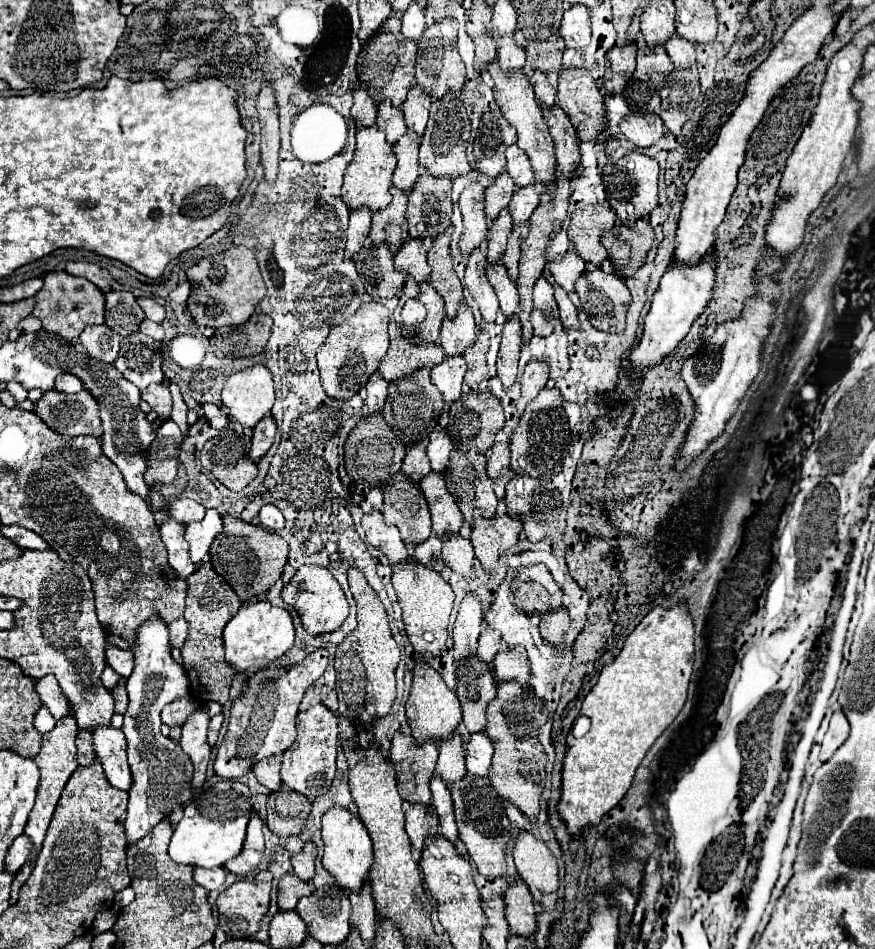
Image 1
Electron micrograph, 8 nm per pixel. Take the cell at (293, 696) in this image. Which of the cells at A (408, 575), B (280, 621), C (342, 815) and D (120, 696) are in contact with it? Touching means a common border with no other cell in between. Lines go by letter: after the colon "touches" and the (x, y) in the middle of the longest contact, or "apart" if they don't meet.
A: apart
B: touches (270, 665)
C: apart
D: apart

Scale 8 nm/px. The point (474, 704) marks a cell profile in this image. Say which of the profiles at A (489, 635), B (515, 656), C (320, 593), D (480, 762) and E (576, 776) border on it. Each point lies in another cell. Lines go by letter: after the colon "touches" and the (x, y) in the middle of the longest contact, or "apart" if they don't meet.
A: touches (482, 661)
B: touches (494, 675)
C: apart
D: touches (477, 733)
E: apart

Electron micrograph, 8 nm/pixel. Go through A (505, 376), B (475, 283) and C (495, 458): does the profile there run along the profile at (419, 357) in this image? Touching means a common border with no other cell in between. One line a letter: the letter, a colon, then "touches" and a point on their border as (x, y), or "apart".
A: apart
B: apart
C: apart

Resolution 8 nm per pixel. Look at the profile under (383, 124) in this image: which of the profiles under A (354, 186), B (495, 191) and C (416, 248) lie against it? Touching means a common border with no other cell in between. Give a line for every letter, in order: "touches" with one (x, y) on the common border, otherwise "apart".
A: touches (385, 136)
B: apart
C: apart

